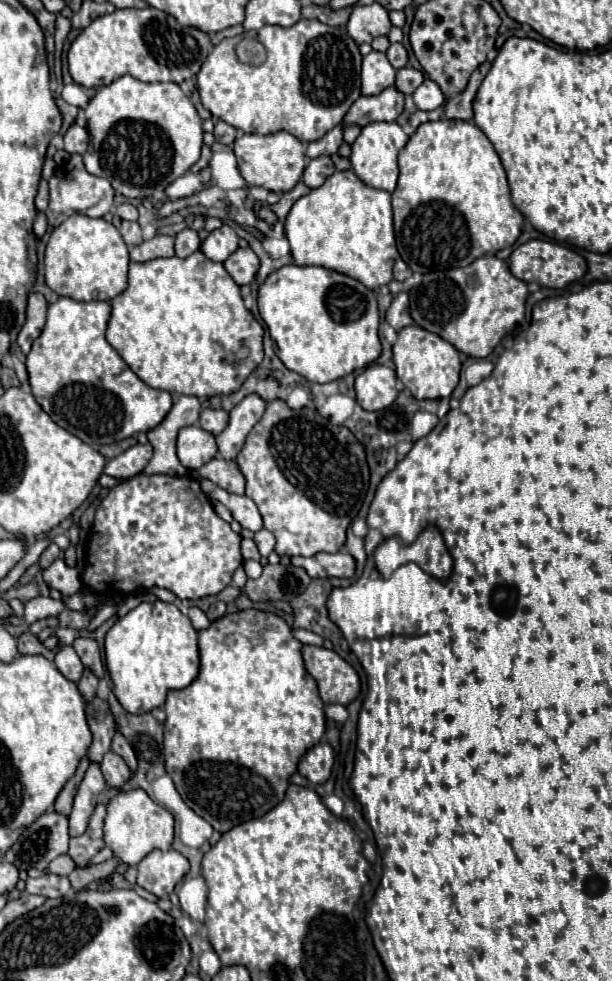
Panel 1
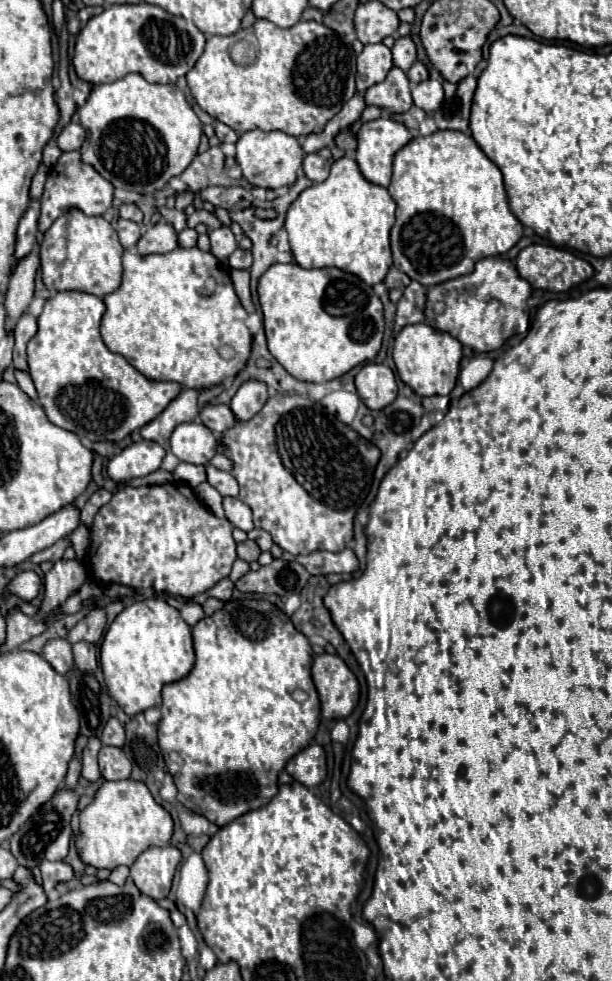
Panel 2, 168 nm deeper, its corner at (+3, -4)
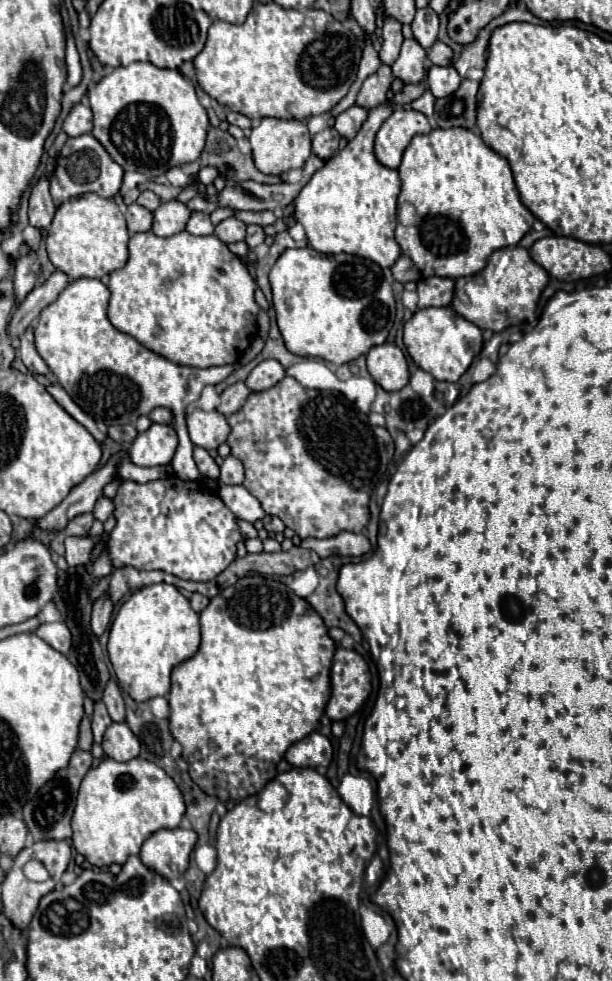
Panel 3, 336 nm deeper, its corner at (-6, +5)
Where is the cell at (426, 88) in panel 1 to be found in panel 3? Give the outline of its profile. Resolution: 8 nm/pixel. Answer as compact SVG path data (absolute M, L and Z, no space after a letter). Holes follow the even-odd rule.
M432 65L426 79L428 79L428 89L438 99L452 95L462 83L462 77L458 75L458 71L452 65L446 65L446 67Z

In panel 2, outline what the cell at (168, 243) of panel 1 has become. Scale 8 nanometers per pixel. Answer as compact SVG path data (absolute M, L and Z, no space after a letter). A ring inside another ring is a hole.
M161 220L139 238L135 252L141 256L147 256L147 254L165 254L175 248L177 248L177 232L173 230L173 226Z

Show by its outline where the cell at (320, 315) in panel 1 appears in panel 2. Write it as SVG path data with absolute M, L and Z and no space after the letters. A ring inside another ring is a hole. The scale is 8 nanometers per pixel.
M273 264L257 286L259 304L263 310L265 334L269 352L273 358L297 380L323 384L349 372L351 368L373 362L383 340L383 304L371 286L361 282L357 276L339 268L305 270L299 264Z

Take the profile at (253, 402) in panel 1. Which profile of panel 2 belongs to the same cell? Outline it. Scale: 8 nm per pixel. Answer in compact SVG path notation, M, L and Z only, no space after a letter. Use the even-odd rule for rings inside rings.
M247 380L231 400L231 410L239 422L251 420L267 402L267 386L259 380Z

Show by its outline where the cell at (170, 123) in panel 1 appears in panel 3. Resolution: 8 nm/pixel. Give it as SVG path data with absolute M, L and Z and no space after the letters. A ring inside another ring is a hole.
M140 61L126 67L116 67L88 91L88 99L94 113L92 135L106 147L124 171L140 171L146 177L160 177L170 167L196 161L204 149L206 131L210 127L206 109L200 105L192 81L176 69L160 69L152 63Z

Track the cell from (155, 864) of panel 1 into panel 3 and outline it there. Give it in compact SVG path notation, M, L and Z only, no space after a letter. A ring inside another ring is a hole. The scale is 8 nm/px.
M160 829L144 841L140 859L146 867L162 873L166 879L174 879L188 869L196 839L198 835L192 829Z

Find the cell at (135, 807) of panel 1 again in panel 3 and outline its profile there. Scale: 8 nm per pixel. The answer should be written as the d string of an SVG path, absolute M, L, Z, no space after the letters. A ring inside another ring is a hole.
M110 757L102 759L96 767L90 767L82 777L82 785L76 797L76 809L72 815L72 845L84 855L92 865L104 867L112 863L126 863L130 855L138 855L146 837L160 829L174 829L184 817L184 799L178 785L168 777L164 769L146 759L130 759L126 763L114 761Z

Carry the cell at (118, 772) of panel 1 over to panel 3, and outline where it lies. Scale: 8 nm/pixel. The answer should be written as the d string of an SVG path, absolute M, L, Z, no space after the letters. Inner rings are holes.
M112 723L104 733L102 749L106 757L112 757L116 761L128 761L138 757L140 743L126 723Z

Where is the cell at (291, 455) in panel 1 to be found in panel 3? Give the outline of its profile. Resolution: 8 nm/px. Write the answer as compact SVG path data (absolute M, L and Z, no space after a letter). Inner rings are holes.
M284 377L282 381L278 381L274 387L266 389L266 391L256 391L256 393L250 393L248 399L244 401L244 405L232 413L228 417L228 423L232 427L230 435L228 435L228 445L232 449L232 455L236 459L242 461L244 465L244 471L246 471L246 479L244 479L244 487L262 503L262 509L268 513L268 515L278 515L286 527L294 529L296 535L300 535L302 539L308 539L308 537L316 537L316 539L324 539L324 537L332 537L336 535L338 531L346 529L346 531L354 531L354 533L360 533L368 519L370 519L370 511L368 511L368 503L370 503L370 491L372 491L372 473L376 473L378 469L386 469L388 467L388 461L392 459L392 453L394 453L394 443L392 443L392 437L390 433L384 429L384 427L376 427L376 425L370 425L368 421L368 415L366 413L358 413L358 409L354 407L352 401L348 401L340 391L314 391L314 389L306 389L302 387L294 377ZM336 435L342 435L342 443L338 447L332 447L332 441Z

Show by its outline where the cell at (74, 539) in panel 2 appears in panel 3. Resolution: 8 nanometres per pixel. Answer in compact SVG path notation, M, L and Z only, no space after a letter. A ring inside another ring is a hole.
M100 497L98 501L96 501L96 505L94 505L94 517L96 519L100 519L100 521L106 521L112 513L114 513L114 509L116 509L116 505L114 505L114 499L110 499L110 497Z

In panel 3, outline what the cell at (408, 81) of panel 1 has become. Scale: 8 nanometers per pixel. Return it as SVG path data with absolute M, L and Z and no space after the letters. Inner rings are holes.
M436 41L430 49L428 49L428 61L432 65L450 65L452 63L452 49L442 43L442 41Z

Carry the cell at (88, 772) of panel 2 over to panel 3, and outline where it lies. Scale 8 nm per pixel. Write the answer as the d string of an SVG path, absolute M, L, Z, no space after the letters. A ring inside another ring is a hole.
M96 701L94 703L94 715L92 715L92 731L94 731L94 741L96 743L102 741L102 735L106 731L108 723L112 723L112 719L106 711L106 705L102 701Z

